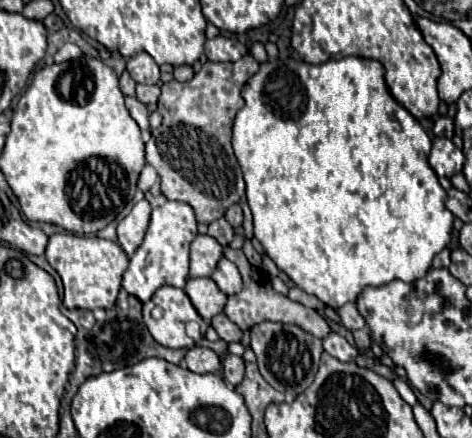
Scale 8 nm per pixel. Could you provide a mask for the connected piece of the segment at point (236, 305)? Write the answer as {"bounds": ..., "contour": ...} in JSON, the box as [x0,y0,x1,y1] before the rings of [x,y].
{"bounds":[224,248,330,338],"contour":[[[226,248],[224,250],[224,256],[234,262],[242,274],[242,280],[244,280],[244,288],[236,294],[236,296],[228,296],[228,302],[226,302],[226,308],[224,308],[224,314],[240,328],[240,330],[246,330],[246,328],[252,328],[254,324],[258,322],[264,322],[264,320],[272,320],[272,322],[284,322],[284,324],[296,324],[300,326],[302,330],[306,332],[312,332],[316,338],[324,338],[330,328],[328,328],[328,322],[316,312],[316,310],[310,310],[298,302],[292,302],[288,300],[286,296],[278,294],[272,290],[270,286],[270,280],[268,276],[262,272],[262,270],[254,270],[244,252],[242,250],[232,250],[232,248]]]}

